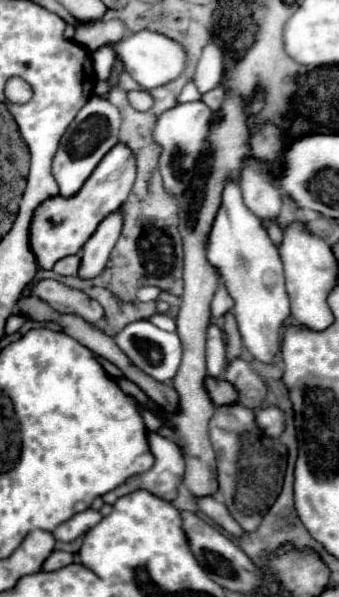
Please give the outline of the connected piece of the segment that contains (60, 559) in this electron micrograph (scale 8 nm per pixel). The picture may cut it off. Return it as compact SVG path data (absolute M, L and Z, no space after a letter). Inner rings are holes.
M51 552L51 556L43 562L43 570L57 570L63 568L65 564L73 562L73 554L69 552Z

